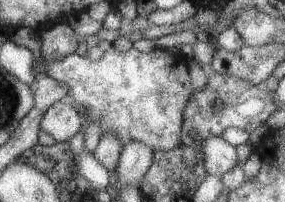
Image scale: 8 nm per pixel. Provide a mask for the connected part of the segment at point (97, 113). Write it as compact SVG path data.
M110 47L102 58L96 60L72 53L51 63L42 59L42 64L49 77L69 88L67 94L82 108L86 125L98 122L102 136L104 133L116 135L122 148L130 141L138 141L152 151L166 152L181 142L183 112L194 91L188 75L188 61L184 54L178 55L176 51L171 53L158 47L150 52L141 52L134 47L126 52L119 52Z

